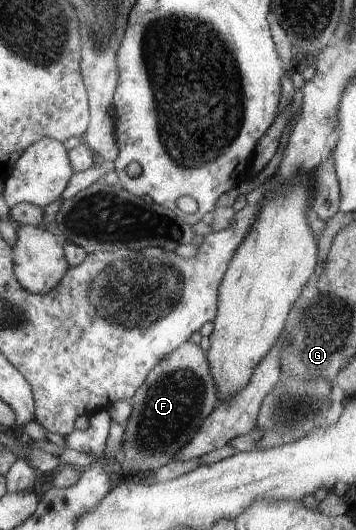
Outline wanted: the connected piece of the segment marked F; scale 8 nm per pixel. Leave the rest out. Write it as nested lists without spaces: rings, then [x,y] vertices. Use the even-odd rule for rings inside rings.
[[[187,341],[171,354],[164,356],[148,374],[147,381],[132,400],[132,411],[124,427],[124,442],[127,443],[127,448],[120,460],[122,469],[136,476],[141,475],[143,471],[158,471],[163,465],[172,461],[179,449],[201,430],[204,420],[217,408],[220,402],[219,389],[211,372],[211,363],[207,355],[204,355],[204,349],[196,343]]]

